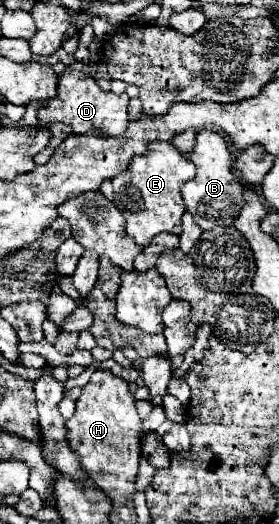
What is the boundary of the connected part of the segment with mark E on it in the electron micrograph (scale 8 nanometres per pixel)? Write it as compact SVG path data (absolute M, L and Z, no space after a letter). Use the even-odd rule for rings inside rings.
M153 142L147 144L147 148L149 150L145 154L133 156L123 174L113 178L113 204L127 222L127 234L133 236L133 240L141 246L149 246L153 236L161 232L181 232L181 216L185 212L181 186L195 176L195 166L183 154L179 154L171 142Z

